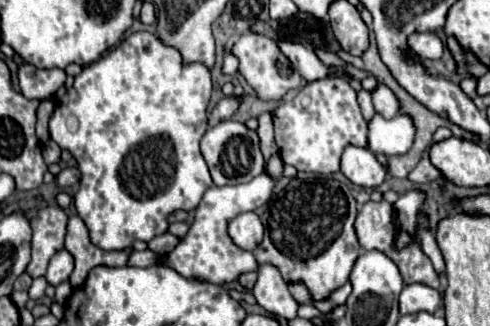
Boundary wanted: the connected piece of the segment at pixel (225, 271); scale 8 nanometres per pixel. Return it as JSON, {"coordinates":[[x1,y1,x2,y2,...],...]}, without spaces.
{"coordinates":[[265,172,261,176,257,176,257,178,253,178,247,184,221,186,221,188,219,186,211,186,203,194,201,202,197,204,195,218,189,224,187,234,179,238,179,244,165,256,165,260,161,264,173,268,183,278,211,282,211,284,217,284,217,286,225,286,225,284,237,282,241,274,257,270,257,260,255,260,253,252,241,250,239,246,233,244,233,240,227,234,227,224,237,214,249,212,249,210,257,210,259,206,263,206,269,200,269,196,271,196,273,186,275,186,275,182]]}

